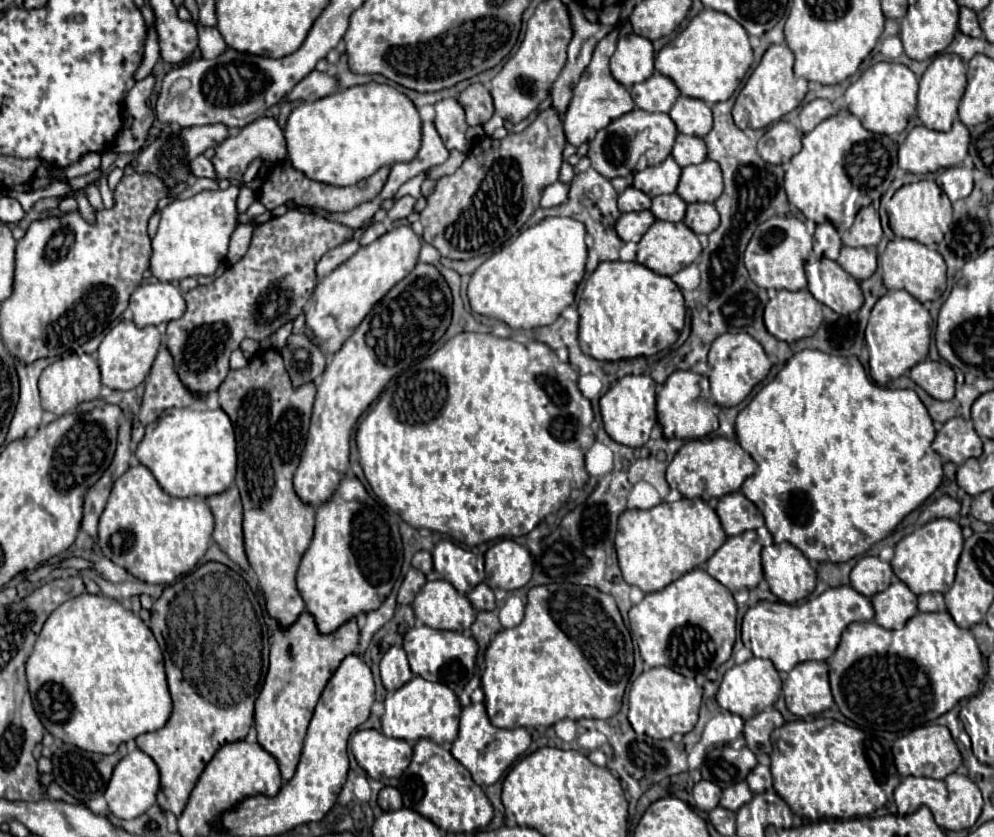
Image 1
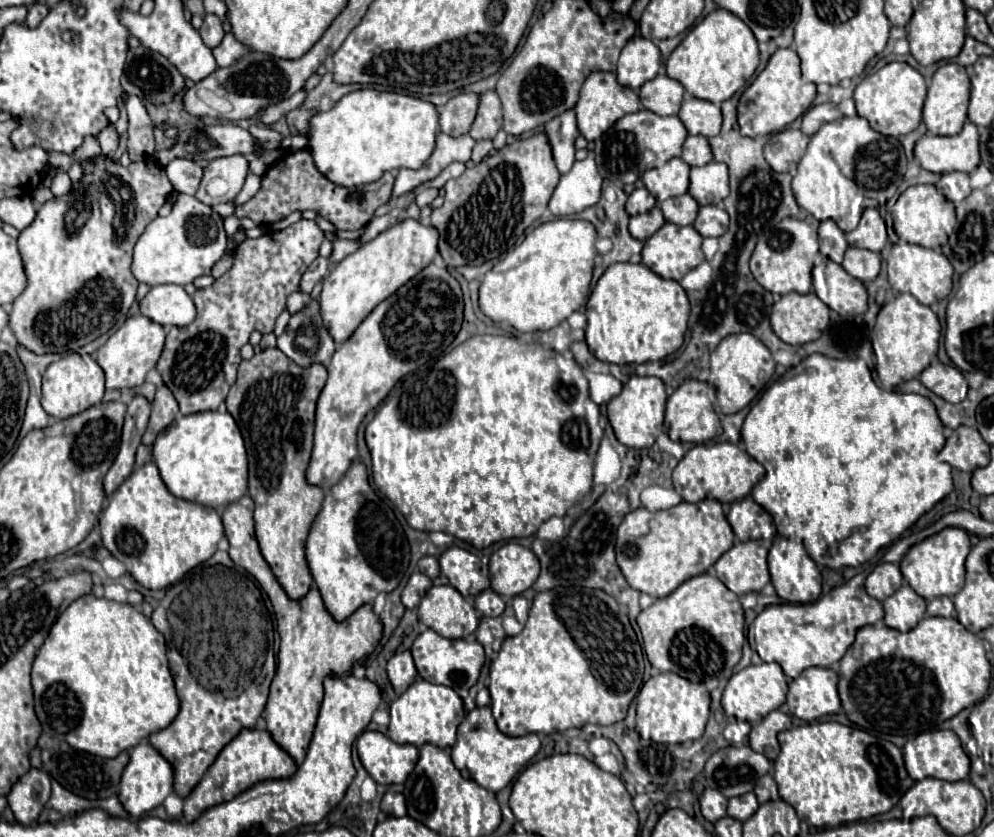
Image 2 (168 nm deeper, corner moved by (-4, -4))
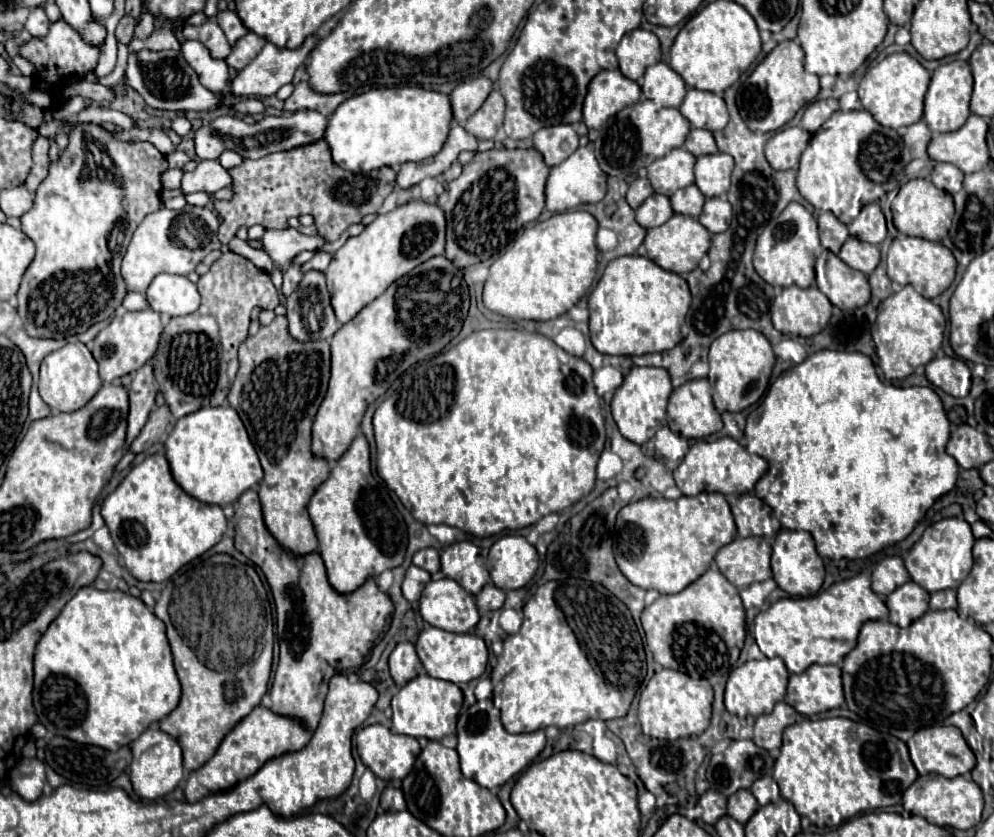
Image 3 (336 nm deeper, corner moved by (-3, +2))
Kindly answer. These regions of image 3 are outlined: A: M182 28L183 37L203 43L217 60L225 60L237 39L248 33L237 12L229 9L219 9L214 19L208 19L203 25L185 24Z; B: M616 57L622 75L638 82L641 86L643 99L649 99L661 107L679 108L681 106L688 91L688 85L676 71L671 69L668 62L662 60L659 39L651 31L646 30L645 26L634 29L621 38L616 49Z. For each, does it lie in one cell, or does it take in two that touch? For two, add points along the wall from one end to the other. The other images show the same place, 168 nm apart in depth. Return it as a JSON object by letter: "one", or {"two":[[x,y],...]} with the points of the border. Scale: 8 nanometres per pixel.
{"A":{"two":[[213,20],[222,29],[231,46]]},"B":{"two":[[661,60],[652,64],[638,81]]}}

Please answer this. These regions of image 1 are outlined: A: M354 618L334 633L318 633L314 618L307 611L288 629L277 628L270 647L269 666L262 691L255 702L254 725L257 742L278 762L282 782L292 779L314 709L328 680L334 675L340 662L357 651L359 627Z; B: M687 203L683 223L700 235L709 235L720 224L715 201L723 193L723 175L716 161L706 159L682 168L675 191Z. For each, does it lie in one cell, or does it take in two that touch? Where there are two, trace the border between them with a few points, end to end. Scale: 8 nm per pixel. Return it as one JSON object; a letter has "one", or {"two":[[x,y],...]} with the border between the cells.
{"A":"one","B":{"two":[[687,204],[697,201],[712,202],[714,204]]}}

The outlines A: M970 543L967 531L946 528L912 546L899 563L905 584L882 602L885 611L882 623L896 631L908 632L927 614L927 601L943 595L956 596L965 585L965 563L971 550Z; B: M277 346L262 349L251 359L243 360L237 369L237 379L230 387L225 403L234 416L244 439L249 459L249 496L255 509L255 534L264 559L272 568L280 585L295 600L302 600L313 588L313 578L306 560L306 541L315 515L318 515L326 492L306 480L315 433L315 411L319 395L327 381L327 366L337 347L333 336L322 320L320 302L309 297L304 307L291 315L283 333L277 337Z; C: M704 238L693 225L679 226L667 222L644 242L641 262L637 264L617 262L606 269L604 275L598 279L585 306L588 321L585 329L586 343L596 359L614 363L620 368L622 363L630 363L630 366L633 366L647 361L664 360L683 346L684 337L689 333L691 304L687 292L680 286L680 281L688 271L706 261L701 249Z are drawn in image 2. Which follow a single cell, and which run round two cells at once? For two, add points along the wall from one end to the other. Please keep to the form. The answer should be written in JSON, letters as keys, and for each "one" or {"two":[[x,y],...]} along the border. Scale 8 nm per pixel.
{"A":{"two":[[905,584],[909,584],[927,600]]},"B":{"two":[[276,346],[300,366],[313,362],[319,362],[326,366]]},"C":{"two":[[640,263],[645,264],[664,278],[679,282]]}}

